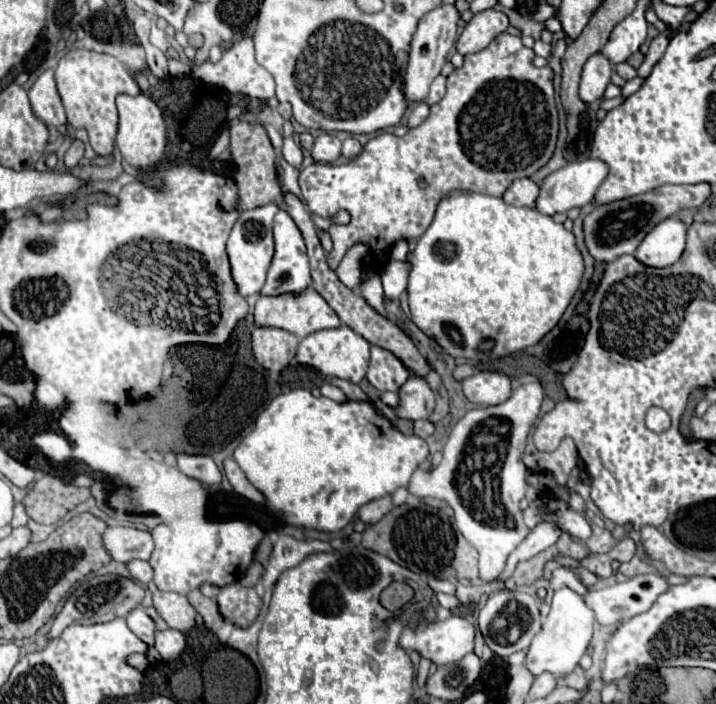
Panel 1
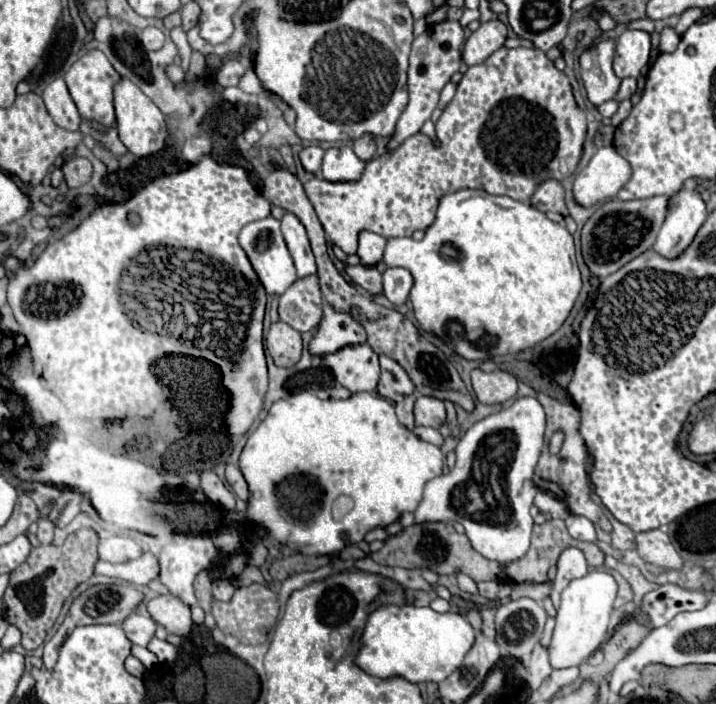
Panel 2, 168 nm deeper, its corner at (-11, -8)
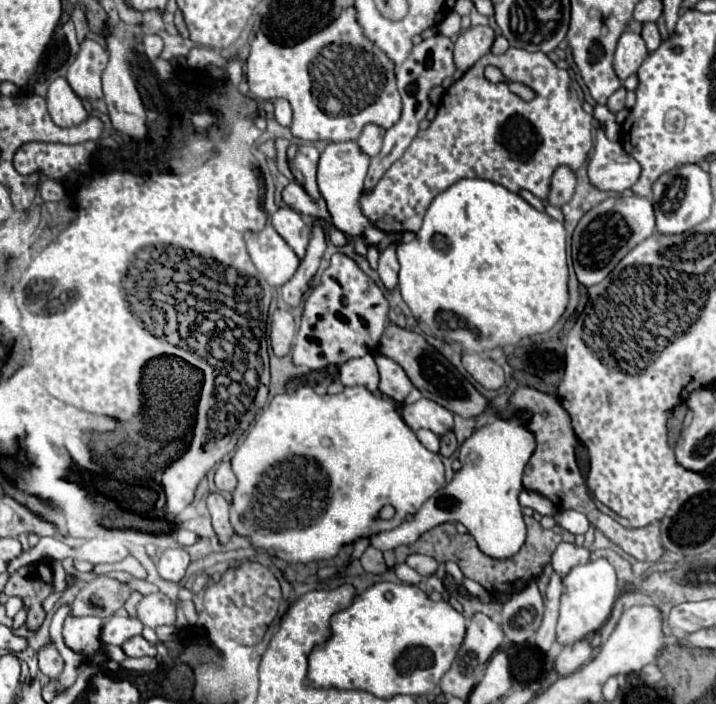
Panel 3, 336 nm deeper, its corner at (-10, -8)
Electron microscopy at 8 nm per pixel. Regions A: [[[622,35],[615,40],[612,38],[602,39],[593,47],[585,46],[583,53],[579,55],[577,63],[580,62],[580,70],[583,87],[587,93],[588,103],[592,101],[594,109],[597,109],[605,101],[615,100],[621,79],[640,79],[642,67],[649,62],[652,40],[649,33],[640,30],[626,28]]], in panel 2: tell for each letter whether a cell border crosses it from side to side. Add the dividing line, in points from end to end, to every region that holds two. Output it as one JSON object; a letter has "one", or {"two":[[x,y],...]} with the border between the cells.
{"A":{"two":[[615,40],[612,67],[620,79]]}}

